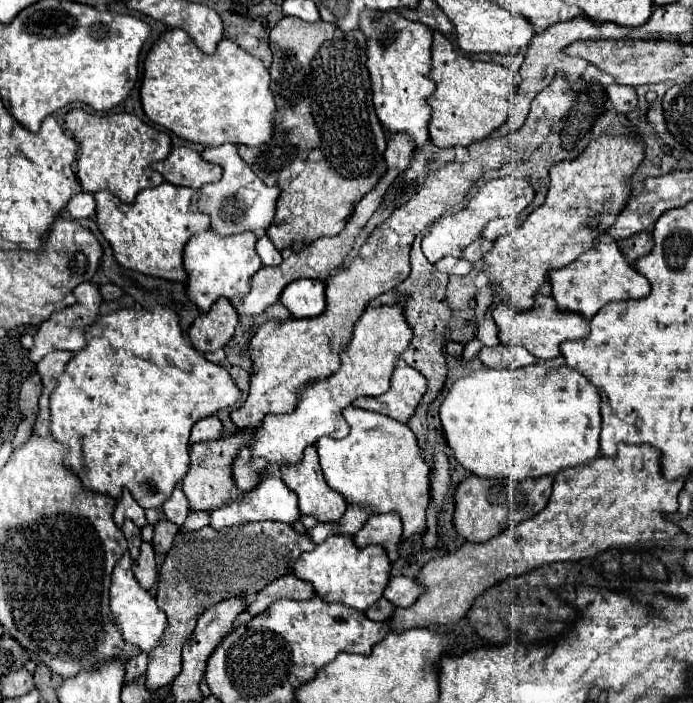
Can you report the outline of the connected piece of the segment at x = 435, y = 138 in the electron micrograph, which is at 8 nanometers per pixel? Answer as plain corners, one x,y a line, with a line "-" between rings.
439,31
433,33
431,55
433,69
429,77
437,83
437,89
427,99
431,107
431,119
427,127
431,143
437,147
471,145
473,141
485,139
505,123
513,107
511,97
517,91
517,83
507,67
489,61
473,61
461,55

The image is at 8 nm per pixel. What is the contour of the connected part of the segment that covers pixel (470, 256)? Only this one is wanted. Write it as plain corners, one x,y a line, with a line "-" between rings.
479,237
477,241
473,241
465,251
463,251
463,259
467,259
467,261
471,261
471,263
477,263
489,249
491,249
491,241
487,241
487,239
483,239
483,237

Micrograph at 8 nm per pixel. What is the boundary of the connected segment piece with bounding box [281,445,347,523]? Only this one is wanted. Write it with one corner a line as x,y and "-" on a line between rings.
315,445
305,449
303,459
297,465
281,465
281,479
291,491
297,493
303,515
313,515
327,523
335,523
343,517
347,501
341,493
329,489
319,467

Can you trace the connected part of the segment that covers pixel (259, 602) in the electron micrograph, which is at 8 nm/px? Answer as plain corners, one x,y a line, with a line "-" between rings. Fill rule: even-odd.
285,575
269,583
265,589
261,589
257,593
257,599
249,605
247,611
251,615
259,615
277,599
311,599
311,597
315,597
311,583
305,583
295,575

